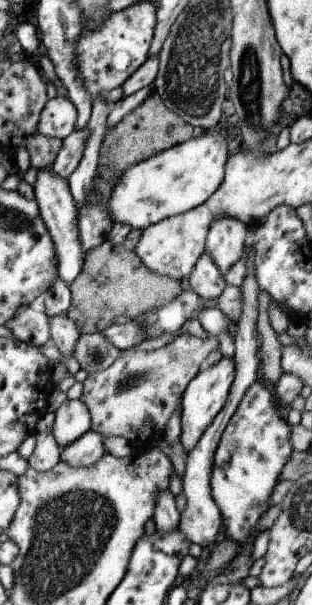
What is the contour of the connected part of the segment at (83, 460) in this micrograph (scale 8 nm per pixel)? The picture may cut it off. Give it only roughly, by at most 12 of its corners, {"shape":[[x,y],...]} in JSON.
{"shape":[[89,430],[60,450],[60,461],[88,467],[105,453]]}

